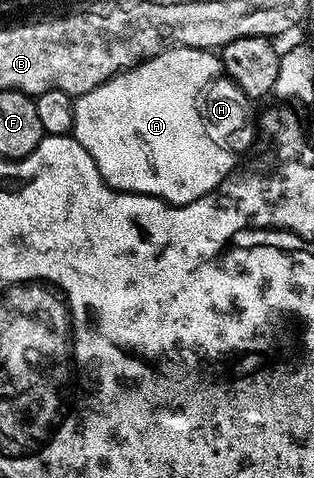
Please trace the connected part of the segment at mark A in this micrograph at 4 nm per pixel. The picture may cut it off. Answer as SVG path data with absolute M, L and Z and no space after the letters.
M176 46L173 50L167 50L158 56L139 62L131 70L123 70L120 74L103 82L98 88L79 95L75 99L74 124L70 133L78 140L78 144L82 144L82 148L86 148L86 152L90 152L98 172L109 186L113 186L115 190L124 190L128 194L149 194L155 198L161 198L163 202L181 206L206 196L211 190L218 188L218 184L222 184L222 180L228 177L233 170L237 169L238 163L233 158L228 158L228 154L224 154L224 150L216 150L216 146L212 146L212 142L208 142L208 138L204 138L204 132L200 131L200 122L196 122L196 114L192 114L192 98L196 98L196 90L200 90L200 82L208 82L208 78L212 77L212 66L222 66L219 57L213 51Z

